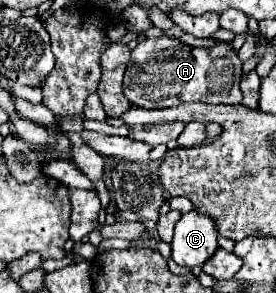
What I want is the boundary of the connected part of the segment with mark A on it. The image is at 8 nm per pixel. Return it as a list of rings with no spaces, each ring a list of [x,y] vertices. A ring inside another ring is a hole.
[[[146,37],[132,49],[122,91],[130,105],[144,109],[166,109],[184,101],[238,105],[242,101],[240,77],[242,61],[230,43],[218,43],[214,47],[190,47],[178,39]]]

